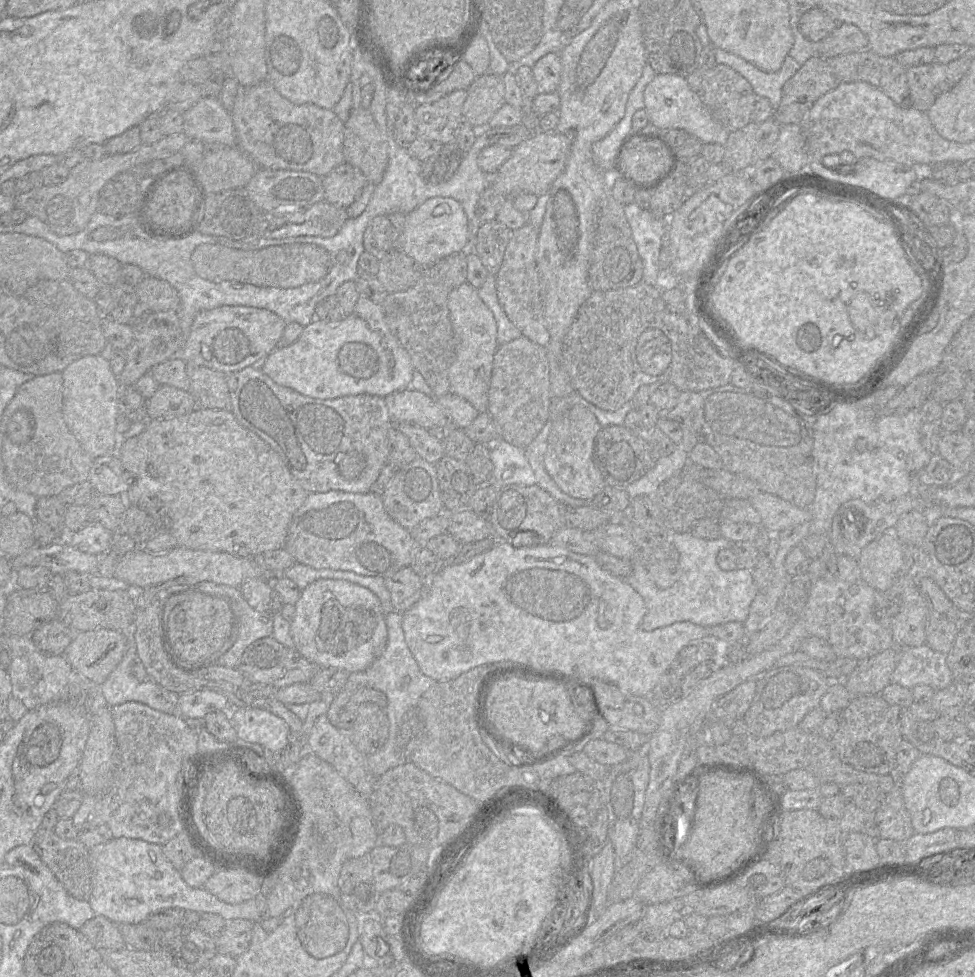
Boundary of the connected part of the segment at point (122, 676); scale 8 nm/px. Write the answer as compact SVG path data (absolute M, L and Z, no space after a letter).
M131 630L127 633L130 637L130 641L128 643L123 659L114 669L114 671L109 675L107 680L101 685L102 693L107 705L112 708L125 702L134 701L143 703L163 713L180 715L177 704L179 697L178 694L170 692L149 678L145 681L140 682L132 674L132 666L138 660L138 658L136 645L131 639Z

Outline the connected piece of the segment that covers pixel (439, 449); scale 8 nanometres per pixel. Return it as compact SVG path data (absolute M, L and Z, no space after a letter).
M397 424L398 429L407 436L419 458L435 465L445 456L442 440L431 436L427 429L413 424Z

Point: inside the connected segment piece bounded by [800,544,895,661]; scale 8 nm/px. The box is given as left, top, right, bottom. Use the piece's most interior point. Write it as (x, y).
(840, 609)

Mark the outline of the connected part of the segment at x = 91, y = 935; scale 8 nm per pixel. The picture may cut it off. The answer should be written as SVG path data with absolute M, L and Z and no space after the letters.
M95 916L79 930L101 952L117 951L126 947L119 925L105 917Z

